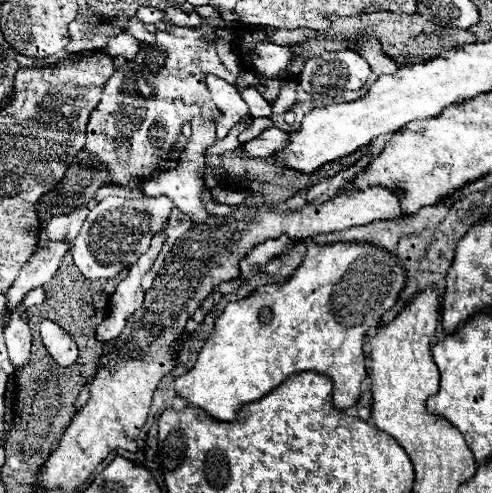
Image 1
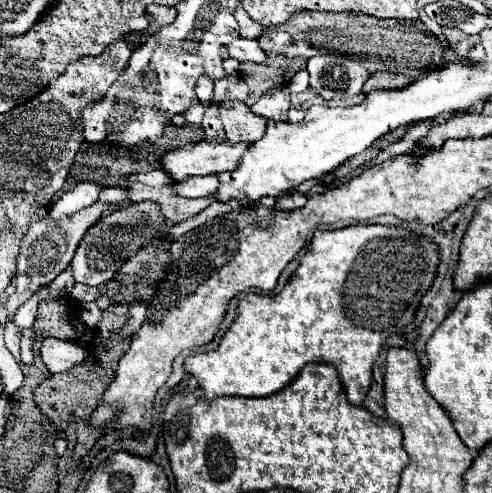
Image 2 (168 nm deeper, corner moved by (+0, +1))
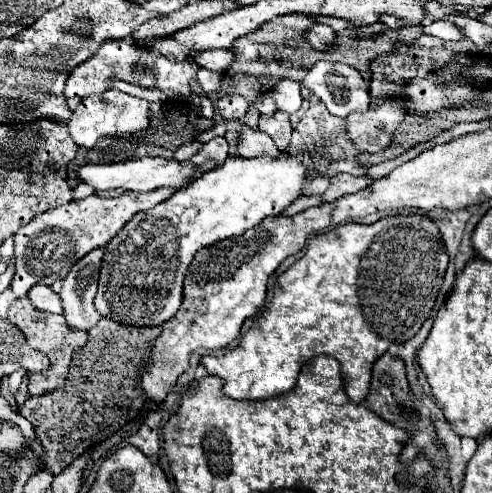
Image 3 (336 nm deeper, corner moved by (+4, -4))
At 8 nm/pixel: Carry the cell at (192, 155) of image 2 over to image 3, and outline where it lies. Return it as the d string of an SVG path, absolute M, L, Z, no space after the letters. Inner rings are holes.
M142 157L142 159L130 159L122 163L112 163L112 165L84 165L76 171L76 175L96 187L98 191L108 191L108 189L130 189L130 191L154 191L158 187L170 187L170 189L182 189L186 187L200 169L196 169L192 161L176 161L176 159L164 159L164 157Z

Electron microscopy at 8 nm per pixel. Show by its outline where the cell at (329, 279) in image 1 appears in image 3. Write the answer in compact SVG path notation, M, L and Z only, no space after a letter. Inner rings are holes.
M418 215L386 217L372 225L346 223L332 231L312 235L304 257L278 277L270 309L264 309L254 319L240 345L222 357L202 357L200 363L206 367L208 375L222 379L224 395L232 399L270 399L288 393L288 389L296 385L300 367L308 359L328 355L342 367L348 399L362 403L368 395L374 361L384 355L390 345L412 339L430 315L446 265L448 255L436 223Z

